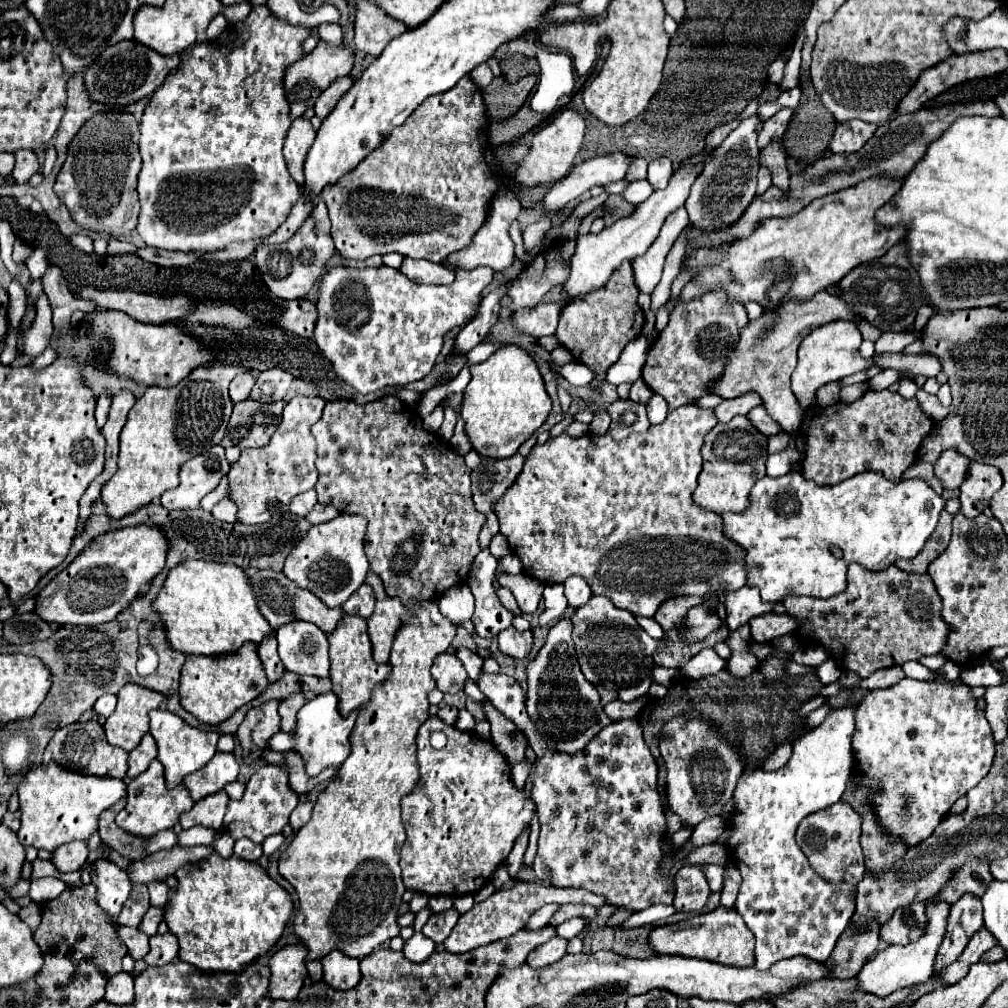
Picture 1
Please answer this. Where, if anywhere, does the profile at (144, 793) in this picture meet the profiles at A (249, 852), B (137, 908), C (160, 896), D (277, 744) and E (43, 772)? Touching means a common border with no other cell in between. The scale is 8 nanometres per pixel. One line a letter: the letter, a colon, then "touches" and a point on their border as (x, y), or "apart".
A: apart
B: apart
C: apart
D: apart
E: touches (126, 788)

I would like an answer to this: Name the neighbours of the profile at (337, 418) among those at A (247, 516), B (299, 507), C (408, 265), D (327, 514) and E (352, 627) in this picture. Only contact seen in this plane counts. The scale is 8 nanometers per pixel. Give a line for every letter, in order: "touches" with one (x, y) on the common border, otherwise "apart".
A: touches (315, 443)
B: touches (316, 494)
C: apart
D: touches (329, 504)
E: apart

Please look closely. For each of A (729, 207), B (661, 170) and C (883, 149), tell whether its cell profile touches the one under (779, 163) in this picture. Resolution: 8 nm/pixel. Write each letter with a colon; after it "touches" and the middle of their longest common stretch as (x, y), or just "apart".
A: touches (757, 157)
B: apart
C: touches (783, 188)

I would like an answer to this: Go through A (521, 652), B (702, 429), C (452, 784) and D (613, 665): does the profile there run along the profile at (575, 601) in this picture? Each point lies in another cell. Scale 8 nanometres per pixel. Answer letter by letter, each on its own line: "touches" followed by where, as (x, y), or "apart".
A: apart
B: touches (582, 578)
C: apart
D: touches (583, 604)

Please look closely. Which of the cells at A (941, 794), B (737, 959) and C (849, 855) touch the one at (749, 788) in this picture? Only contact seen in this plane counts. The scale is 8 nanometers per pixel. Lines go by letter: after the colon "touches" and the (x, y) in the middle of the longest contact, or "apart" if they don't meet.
A: touches (854, 756)
B: touches (750, 930)
C: touches (806, 856)

